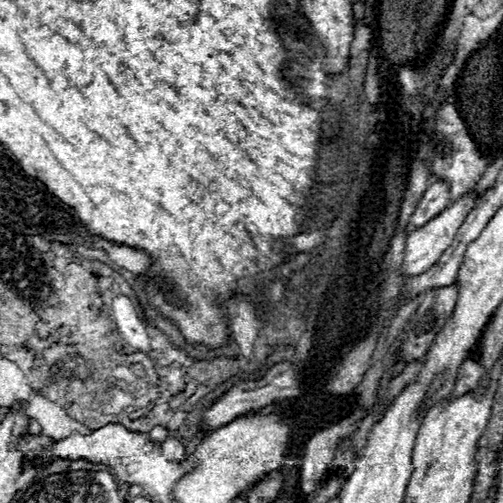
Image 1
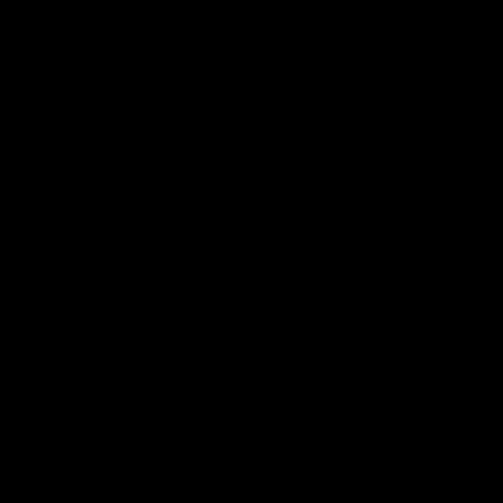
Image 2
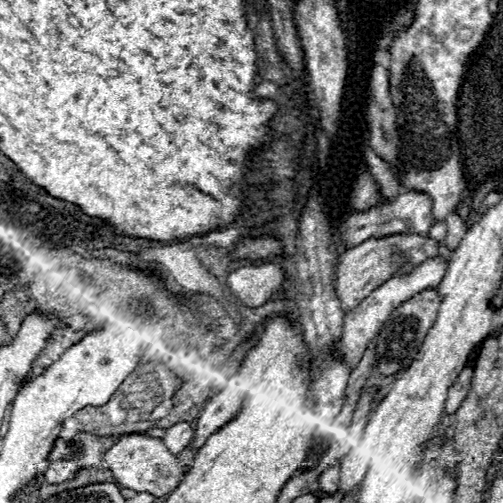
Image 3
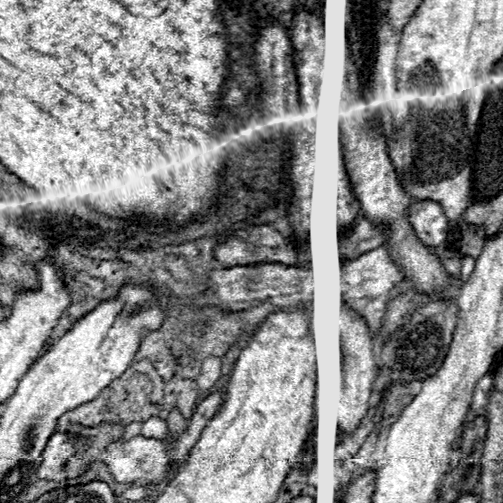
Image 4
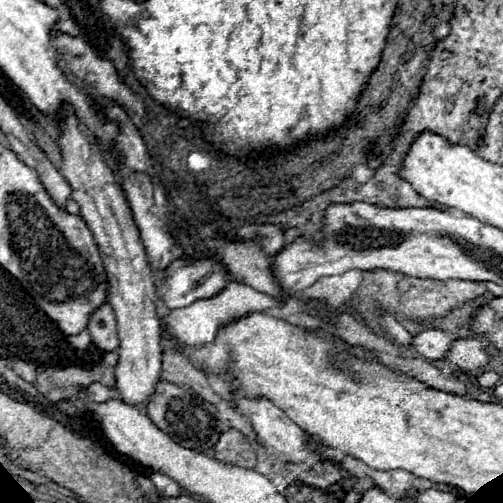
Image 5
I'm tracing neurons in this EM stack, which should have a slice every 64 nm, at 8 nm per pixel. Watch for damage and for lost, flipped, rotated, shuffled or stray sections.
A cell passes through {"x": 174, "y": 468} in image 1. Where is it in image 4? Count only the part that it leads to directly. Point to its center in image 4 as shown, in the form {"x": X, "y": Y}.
{"x": 133, "y": 459}

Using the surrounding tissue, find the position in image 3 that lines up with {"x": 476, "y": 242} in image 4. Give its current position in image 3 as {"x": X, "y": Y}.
{"x": 457, "y": 240}

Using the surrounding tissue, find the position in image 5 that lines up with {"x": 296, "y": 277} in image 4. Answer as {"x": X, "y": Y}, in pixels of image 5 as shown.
{"x": 224, "y": 304}

